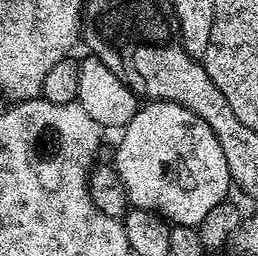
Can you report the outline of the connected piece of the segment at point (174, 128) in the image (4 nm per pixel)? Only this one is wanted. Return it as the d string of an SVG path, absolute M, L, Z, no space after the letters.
M149 100L137 108L134 119L130 119L130 123L124 126L119 137L120 146L116 149L114 164L126 187L129 206L133 209L159 213L172 225L198 227L213 207L218 207L218 203L226 200L228 189L233 188L232 176L226 155L222 155L222 143L218 143L218 135L214 135L208 124L185 105L173 101Z

